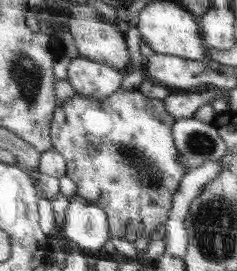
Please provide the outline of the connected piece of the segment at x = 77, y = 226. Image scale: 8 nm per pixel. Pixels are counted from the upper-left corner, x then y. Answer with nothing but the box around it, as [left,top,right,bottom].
[63,196,112,253]

